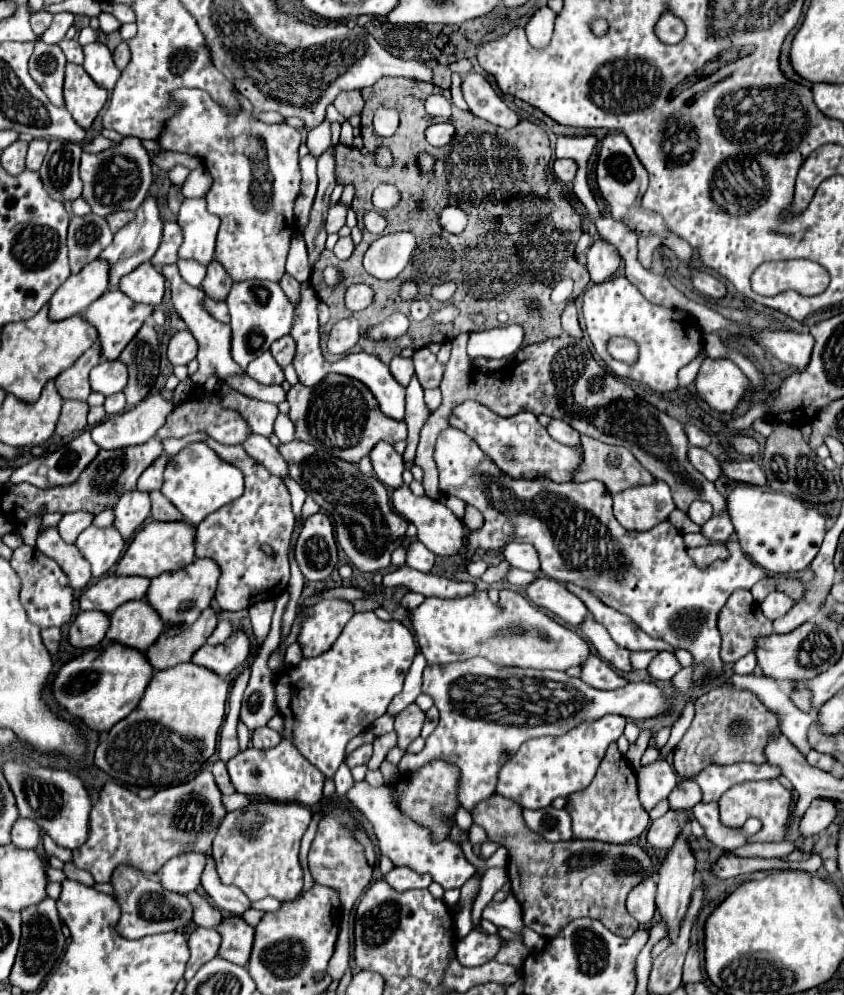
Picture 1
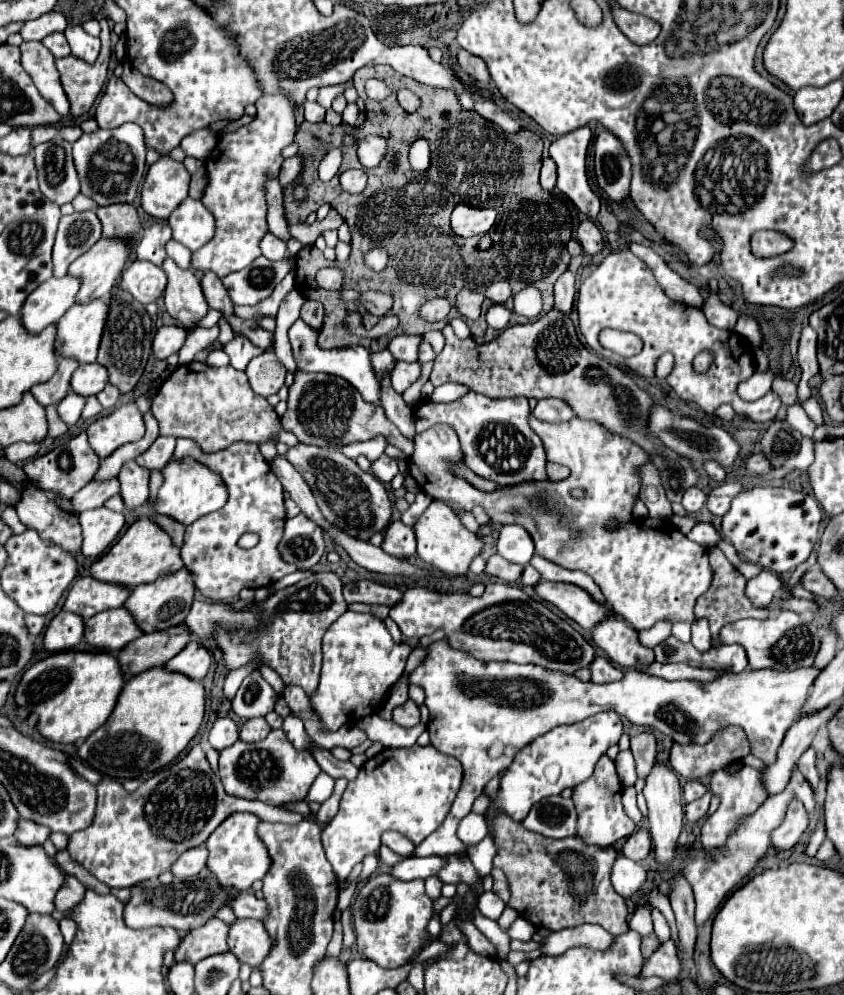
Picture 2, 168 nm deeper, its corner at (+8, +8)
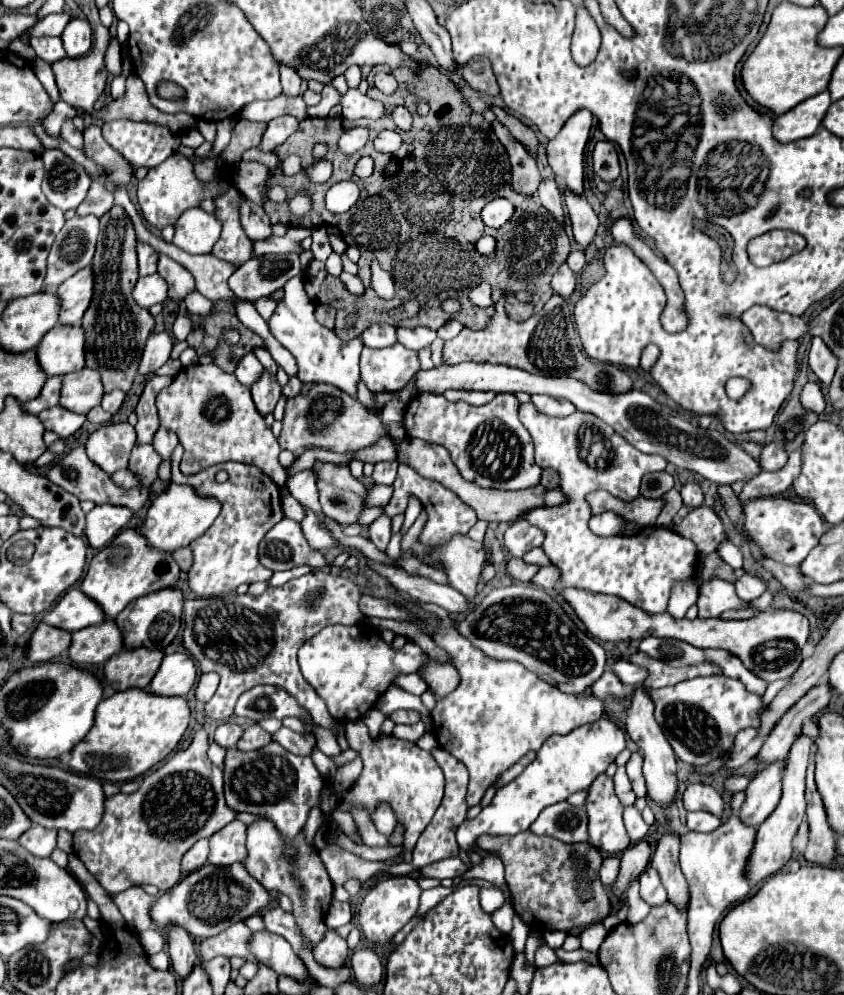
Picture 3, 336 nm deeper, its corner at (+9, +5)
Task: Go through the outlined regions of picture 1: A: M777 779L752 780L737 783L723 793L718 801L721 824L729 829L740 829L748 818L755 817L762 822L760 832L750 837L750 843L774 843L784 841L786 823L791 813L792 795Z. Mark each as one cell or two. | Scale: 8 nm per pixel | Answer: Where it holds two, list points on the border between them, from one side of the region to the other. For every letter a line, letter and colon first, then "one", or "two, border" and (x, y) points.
A: one

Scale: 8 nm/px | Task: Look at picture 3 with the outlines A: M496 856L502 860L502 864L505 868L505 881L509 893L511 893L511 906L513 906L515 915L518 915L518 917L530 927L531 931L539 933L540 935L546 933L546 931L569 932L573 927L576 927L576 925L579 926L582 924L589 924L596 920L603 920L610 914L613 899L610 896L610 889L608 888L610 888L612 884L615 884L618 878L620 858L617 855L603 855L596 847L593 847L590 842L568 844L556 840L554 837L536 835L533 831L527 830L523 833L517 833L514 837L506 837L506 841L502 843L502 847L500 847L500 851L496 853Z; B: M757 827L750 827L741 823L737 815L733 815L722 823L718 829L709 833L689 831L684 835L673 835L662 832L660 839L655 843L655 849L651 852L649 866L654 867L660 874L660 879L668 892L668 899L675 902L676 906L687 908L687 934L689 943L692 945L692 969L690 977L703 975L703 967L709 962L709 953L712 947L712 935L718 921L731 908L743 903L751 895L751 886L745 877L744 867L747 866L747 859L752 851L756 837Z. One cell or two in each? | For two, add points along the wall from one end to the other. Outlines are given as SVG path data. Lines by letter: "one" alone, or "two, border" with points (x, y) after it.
A: two, border (604, 855), (598, 869), (598, 875), (599, 879), (608, 887)
B: two, border (679, 837), (678, 861), (688, 888), (687, 907)

